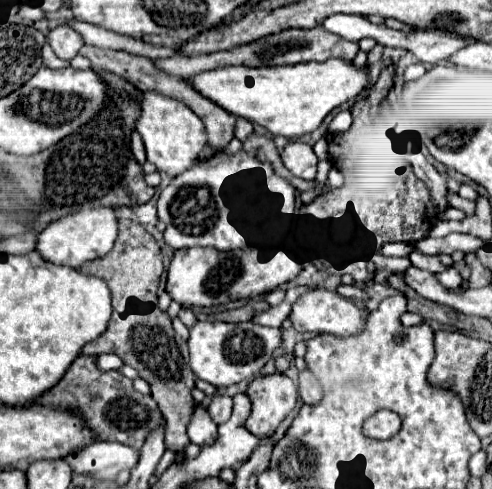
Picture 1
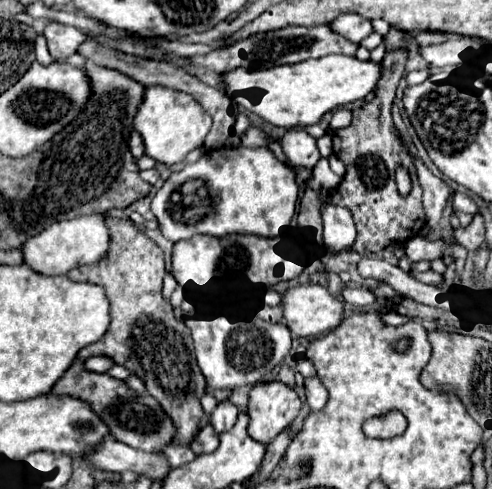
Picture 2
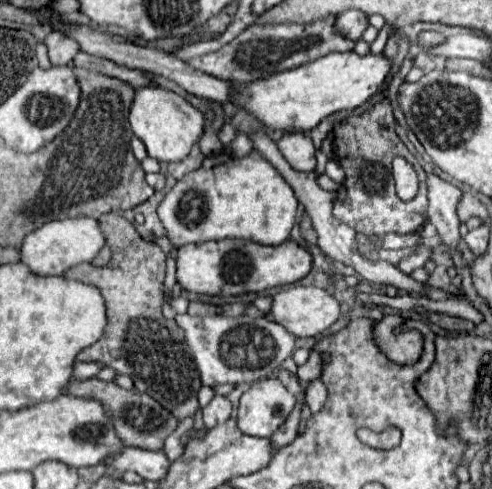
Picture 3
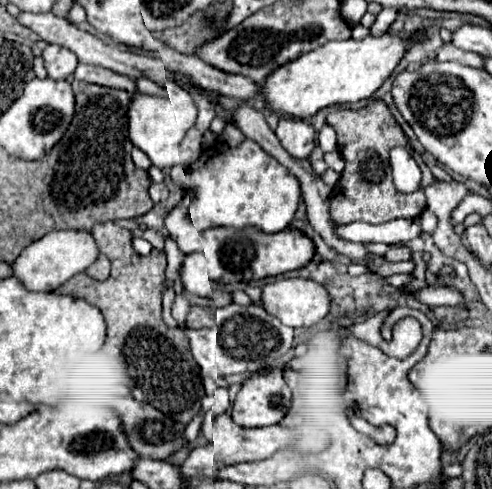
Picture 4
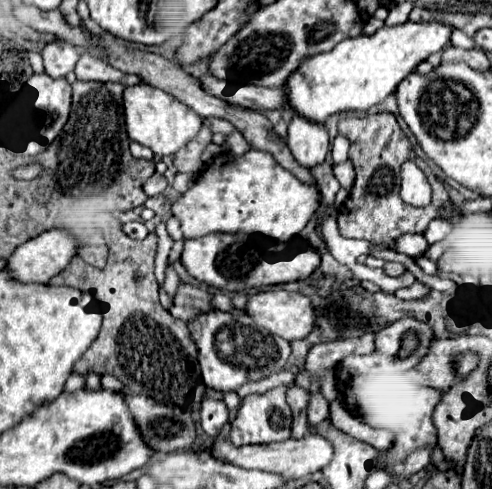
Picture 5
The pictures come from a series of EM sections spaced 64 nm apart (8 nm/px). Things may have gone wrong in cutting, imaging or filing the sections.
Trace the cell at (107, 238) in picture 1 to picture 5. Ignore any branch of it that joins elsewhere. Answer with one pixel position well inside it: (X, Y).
(40, 258)

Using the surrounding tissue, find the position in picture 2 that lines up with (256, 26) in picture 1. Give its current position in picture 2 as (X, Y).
(262, 24)

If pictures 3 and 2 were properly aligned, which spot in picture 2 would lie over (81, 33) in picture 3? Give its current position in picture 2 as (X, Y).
(82, 28)

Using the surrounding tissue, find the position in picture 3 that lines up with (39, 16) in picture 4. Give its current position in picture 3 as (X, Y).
(37, 6)

